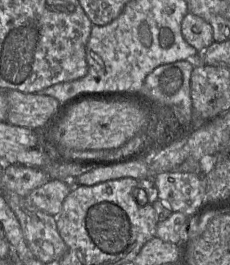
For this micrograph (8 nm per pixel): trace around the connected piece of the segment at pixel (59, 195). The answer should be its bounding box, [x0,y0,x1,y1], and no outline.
[25,180,74,217]

